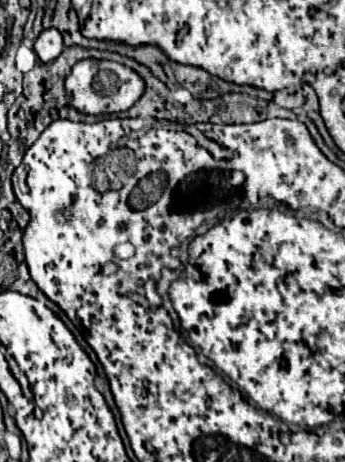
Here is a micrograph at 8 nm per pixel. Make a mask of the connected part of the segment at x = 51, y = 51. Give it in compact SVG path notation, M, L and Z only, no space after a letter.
M48 28L48 30L44 30L44 32L36 38L34 50L36 50L38 58L40 58L44 64L50 64L50 62L54 62L54 60L62 54L62 50L64 50L64 46L62 46L62 36L58 34L58 30Z

